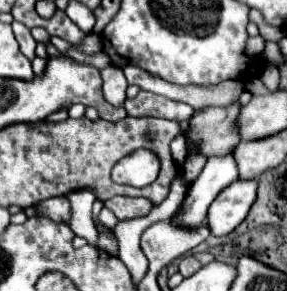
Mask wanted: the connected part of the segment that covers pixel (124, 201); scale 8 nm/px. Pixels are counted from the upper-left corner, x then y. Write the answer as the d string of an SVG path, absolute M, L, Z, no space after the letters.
M113 196L105 202L107 208L113 210L118 220L126 220L131 218L143 217L149 214L149 210L153 208L151 200L145 198L131 198L131 196Z

